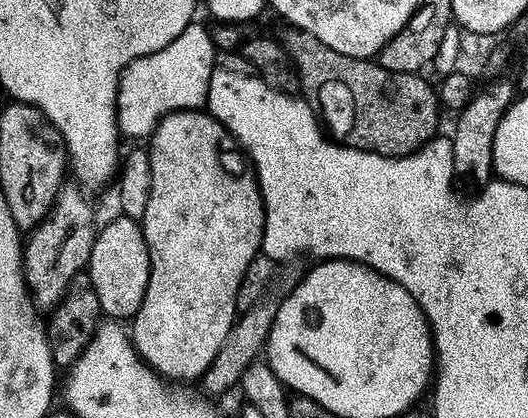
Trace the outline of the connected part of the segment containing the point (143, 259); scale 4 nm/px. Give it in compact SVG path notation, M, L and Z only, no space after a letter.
M122 214L116 217L116 220L109 221L104 228L102 225L96 231L93 250L85 270L91 276L93 290L97 290L100 313L112 321L127 322L135 317L145 298L151 263L142 223Z

